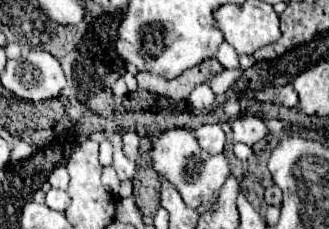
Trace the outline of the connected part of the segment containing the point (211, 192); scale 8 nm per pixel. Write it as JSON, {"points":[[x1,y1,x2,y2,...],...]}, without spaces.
{"points":[[186,128,164,132,160,136,158,144,152,148,152,162,154,162,156,172,164,180,172,180,172,184,176,184,176,188,180,188,182,200,198,212,210,210,210,206,216,202,218,192,230,172,228,162,222,154,220,156,204,156,204,152,200,152,200,146,196,144,192,130,186,130]]}

